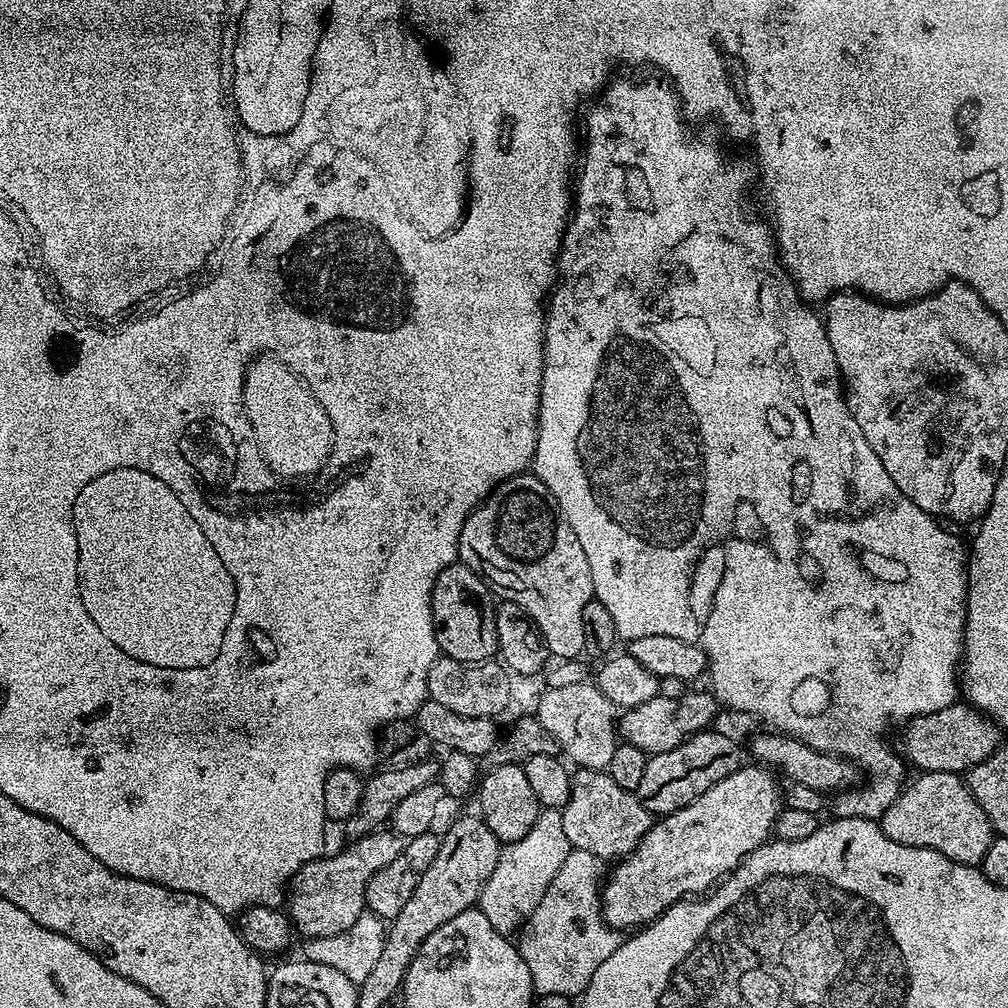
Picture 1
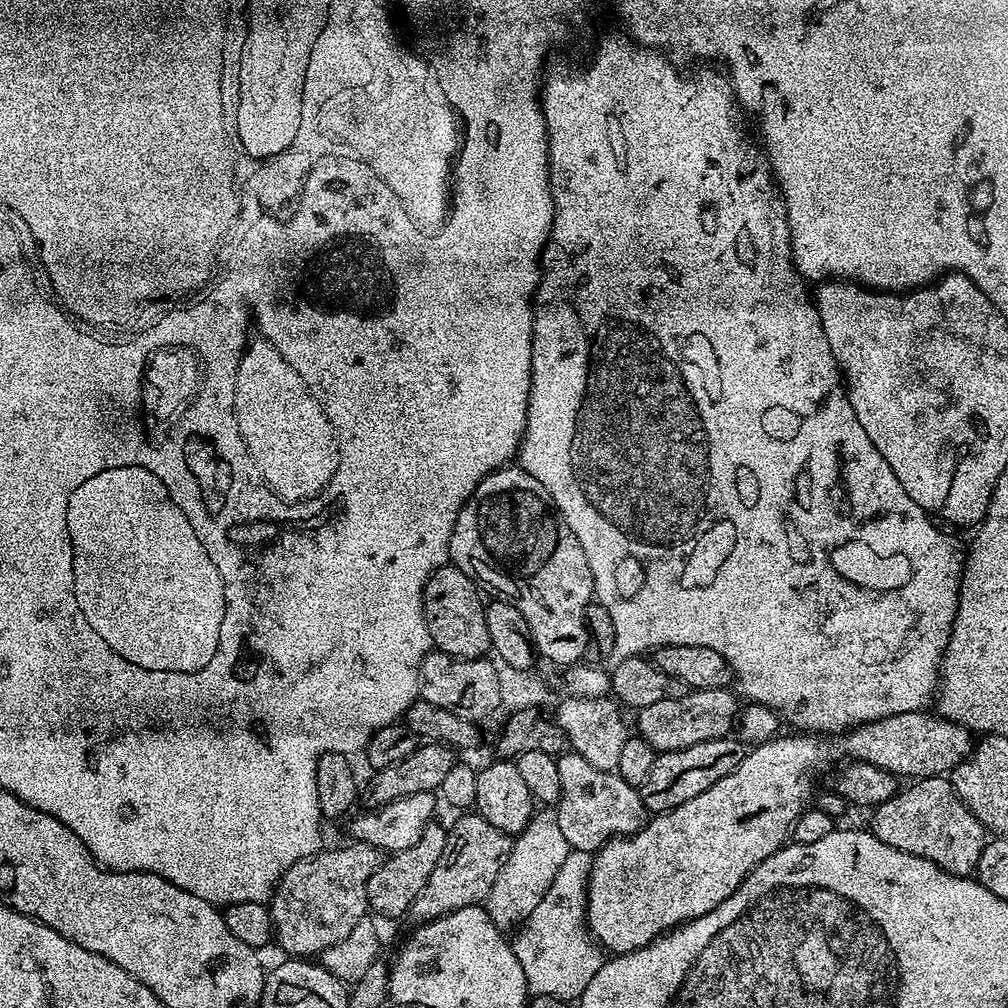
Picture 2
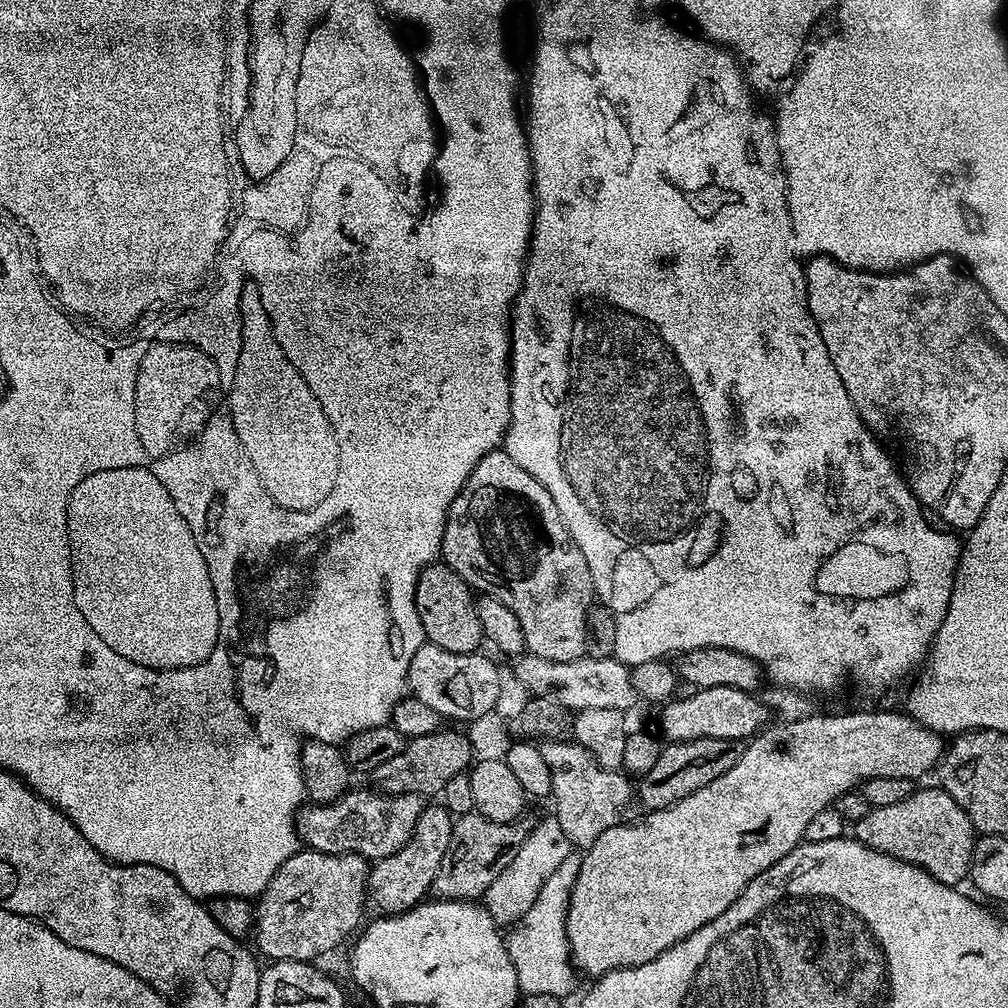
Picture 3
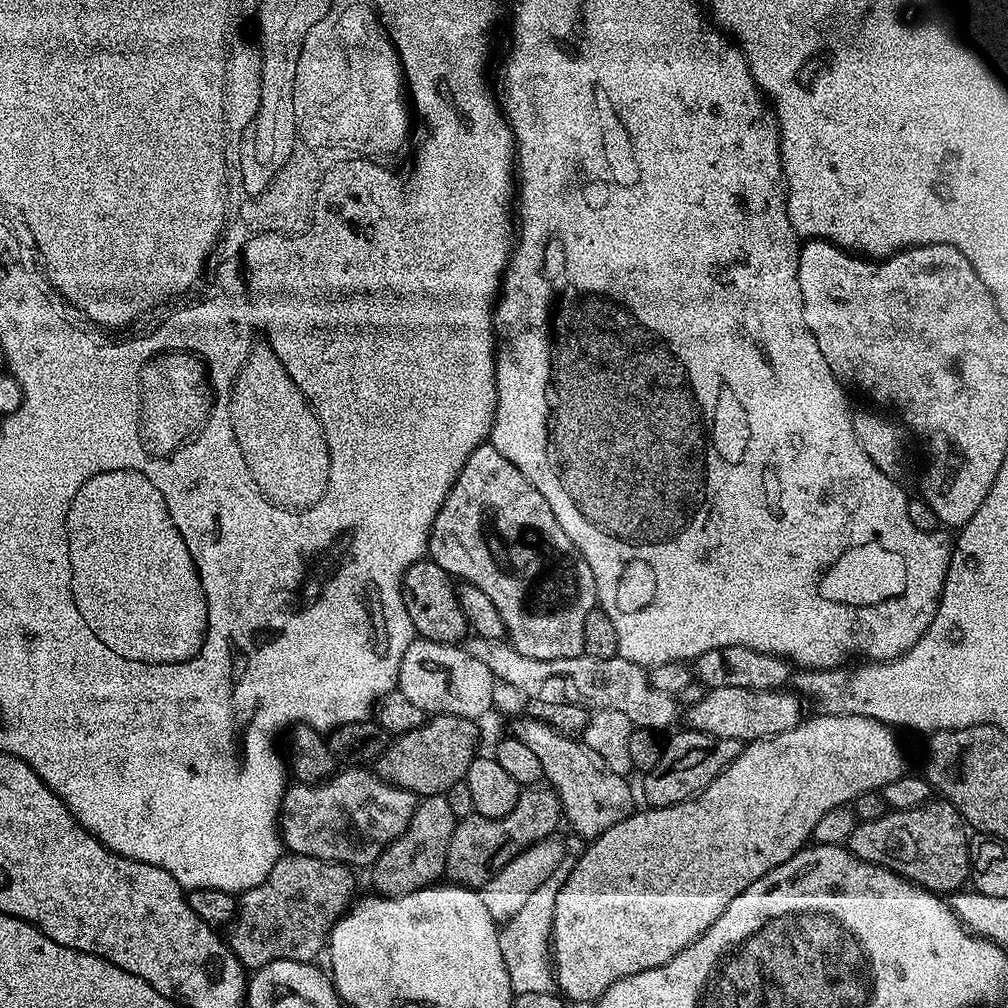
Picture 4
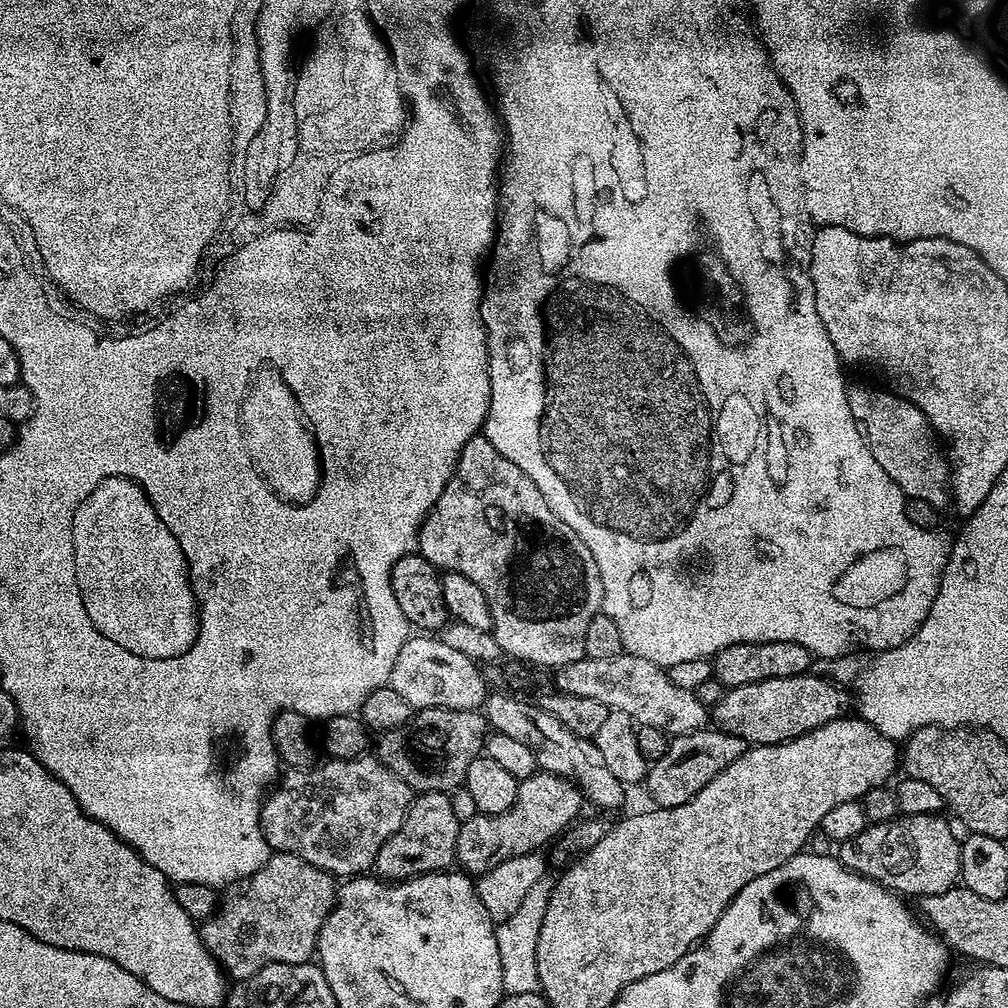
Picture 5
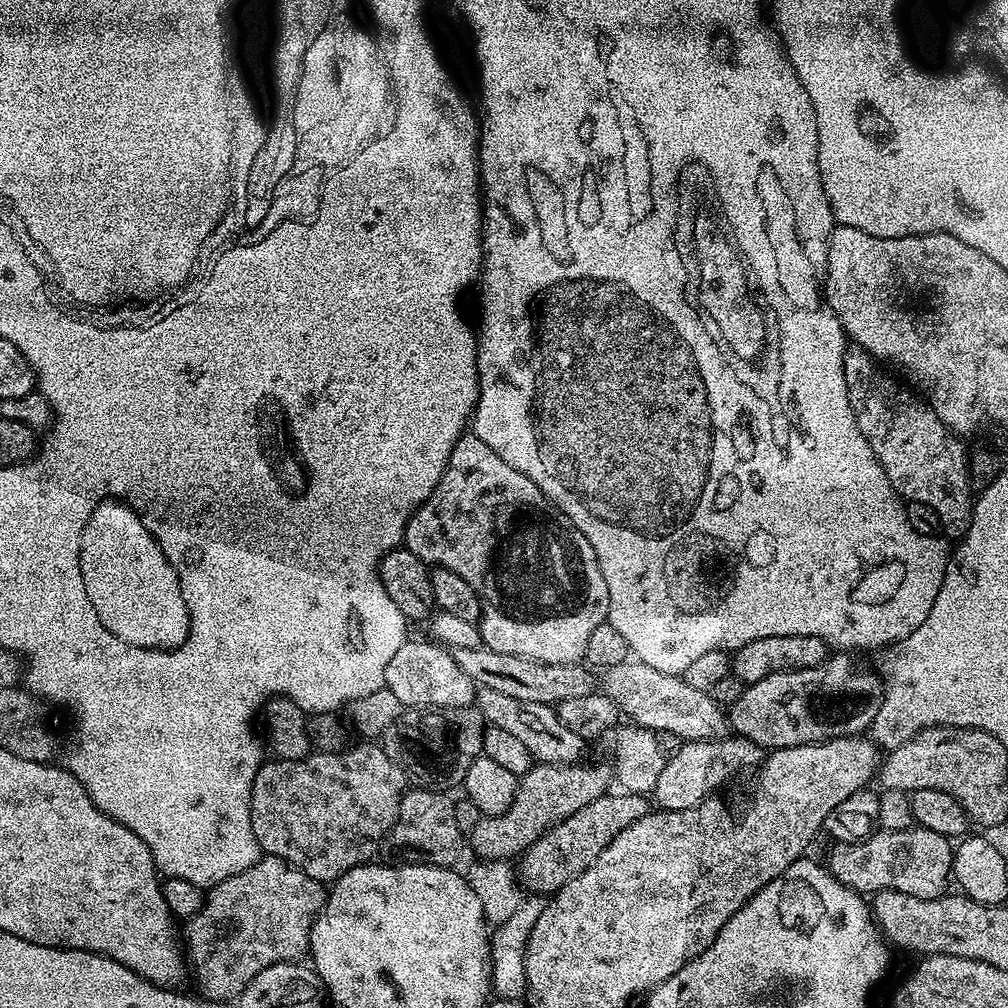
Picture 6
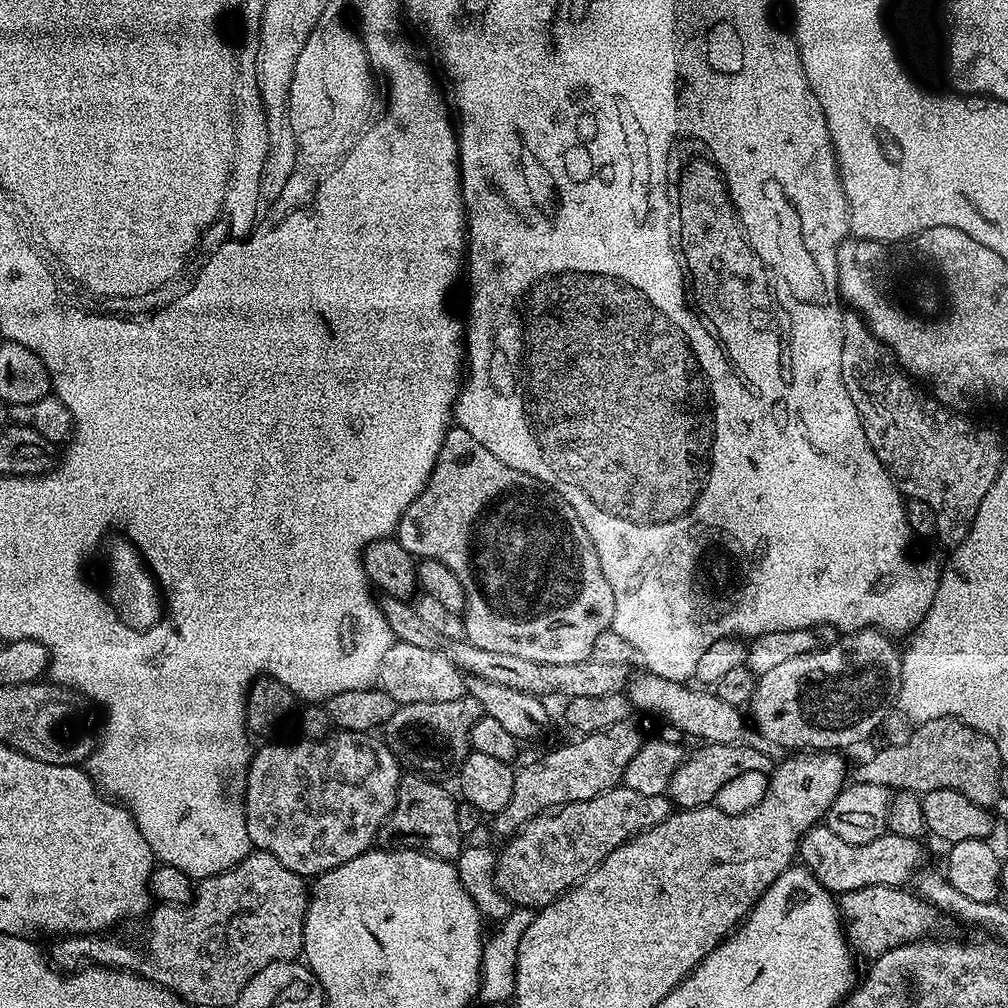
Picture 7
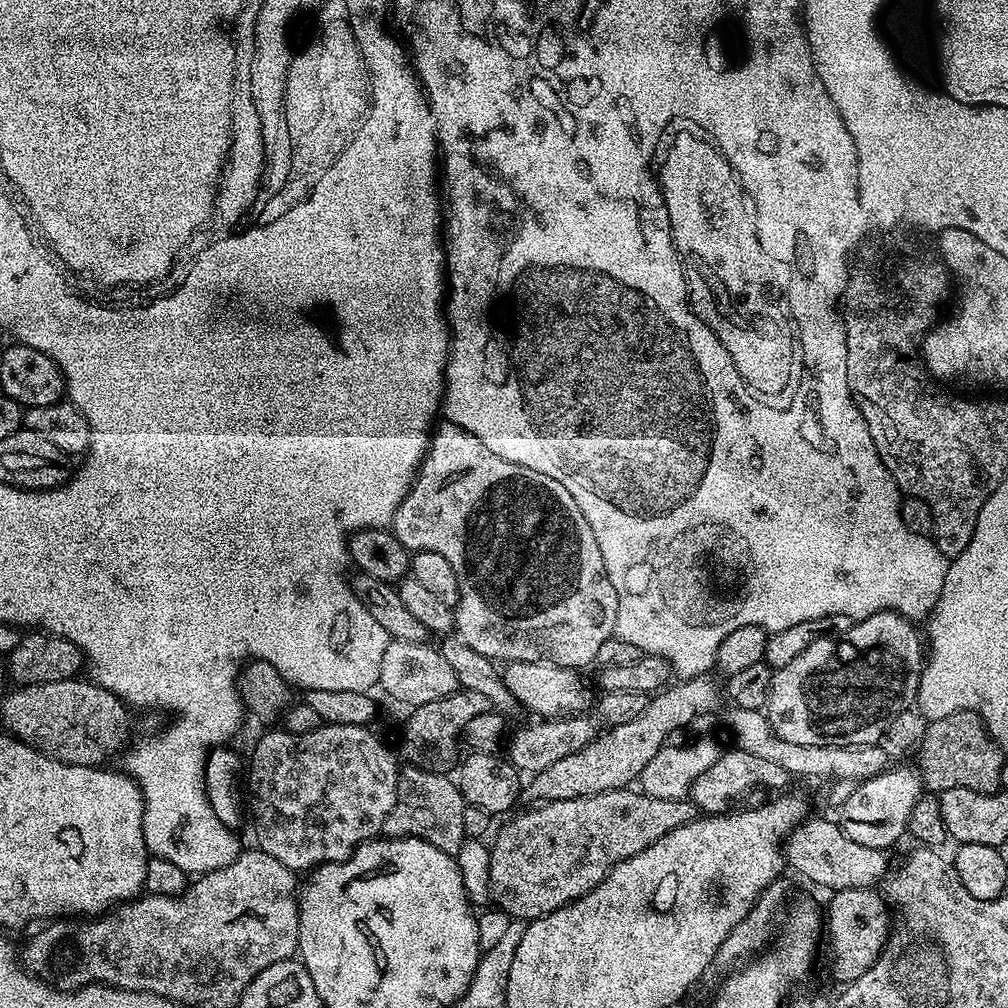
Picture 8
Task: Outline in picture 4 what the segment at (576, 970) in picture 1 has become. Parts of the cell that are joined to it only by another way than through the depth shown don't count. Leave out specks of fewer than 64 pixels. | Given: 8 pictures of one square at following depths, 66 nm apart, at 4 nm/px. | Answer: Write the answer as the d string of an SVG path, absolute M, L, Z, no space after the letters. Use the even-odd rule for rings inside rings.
M566 858L556 867L554 874L530 894L529 900L523 904L522 910L514 914L514 918L503 921L500 928L498 946L502 946L502 962L506 962L506 974L510 974L510 986L516 994L534 994L535 992L551 992L554 988L554 969L552 967L552 919L554 918L554 902L558 898L558 890L566 882L573 861Z

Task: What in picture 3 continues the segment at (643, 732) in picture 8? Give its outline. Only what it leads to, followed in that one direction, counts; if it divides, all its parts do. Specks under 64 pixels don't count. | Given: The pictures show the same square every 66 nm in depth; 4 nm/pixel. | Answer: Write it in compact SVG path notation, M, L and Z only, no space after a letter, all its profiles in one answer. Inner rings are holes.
M473 810L464 816L457 816L452 821L450 846L446 846L446 858L442 858L442 866L438 866L438 878L434 878L431 895L442 900L479 901L490 890L494 878L518 854L518 846L526 842L530 831L527 819L521 818L512 823L490 822L490 818Z

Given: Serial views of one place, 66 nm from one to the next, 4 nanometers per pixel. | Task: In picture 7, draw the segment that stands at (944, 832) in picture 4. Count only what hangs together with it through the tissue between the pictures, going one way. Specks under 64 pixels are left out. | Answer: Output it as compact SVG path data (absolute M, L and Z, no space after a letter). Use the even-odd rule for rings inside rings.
M817 826L811 828L800 840L798 860L833 894L853 892L879 884L898 888L907 885L907 880L915 881L918 873L925 867L922 845L920 840L891 834L874 838L874 842L851 844L842 842L842 838L838 838L838 834L834 834L834 830L827 826Z

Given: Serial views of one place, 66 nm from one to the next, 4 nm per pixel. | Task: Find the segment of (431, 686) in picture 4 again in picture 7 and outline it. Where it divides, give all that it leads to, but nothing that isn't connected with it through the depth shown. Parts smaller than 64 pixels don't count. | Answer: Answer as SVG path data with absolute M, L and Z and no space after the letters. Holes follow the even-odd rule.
M393 642L390 650L386 650L386 658L382 658L380 667L379 687L383 688L390 698L394 698L397 705L413 704L414 702L454 702L454 698L462 698L466 694L466 676L459 668L442 654L434 650L425 650L418 646L406 646Z

